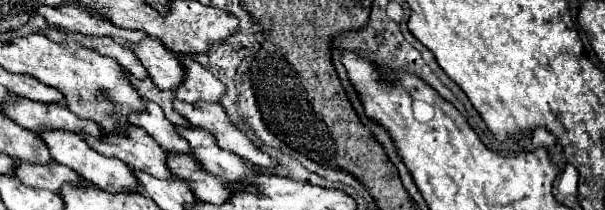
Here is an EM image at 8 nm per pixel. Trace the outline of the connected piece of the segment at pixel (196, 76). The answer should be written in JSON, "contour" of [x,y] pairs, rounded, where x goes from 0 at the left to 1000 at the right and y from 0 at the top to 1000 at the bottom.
{"contour":[[[312,267],[299,276],[302,305],[309,305],[309,381],[302,381],[302,410],[289,419],[289,457],[306,486],[322,486],[329,467],[359,495],[372,438],[372,410],[329,295],[322,295]]]}

